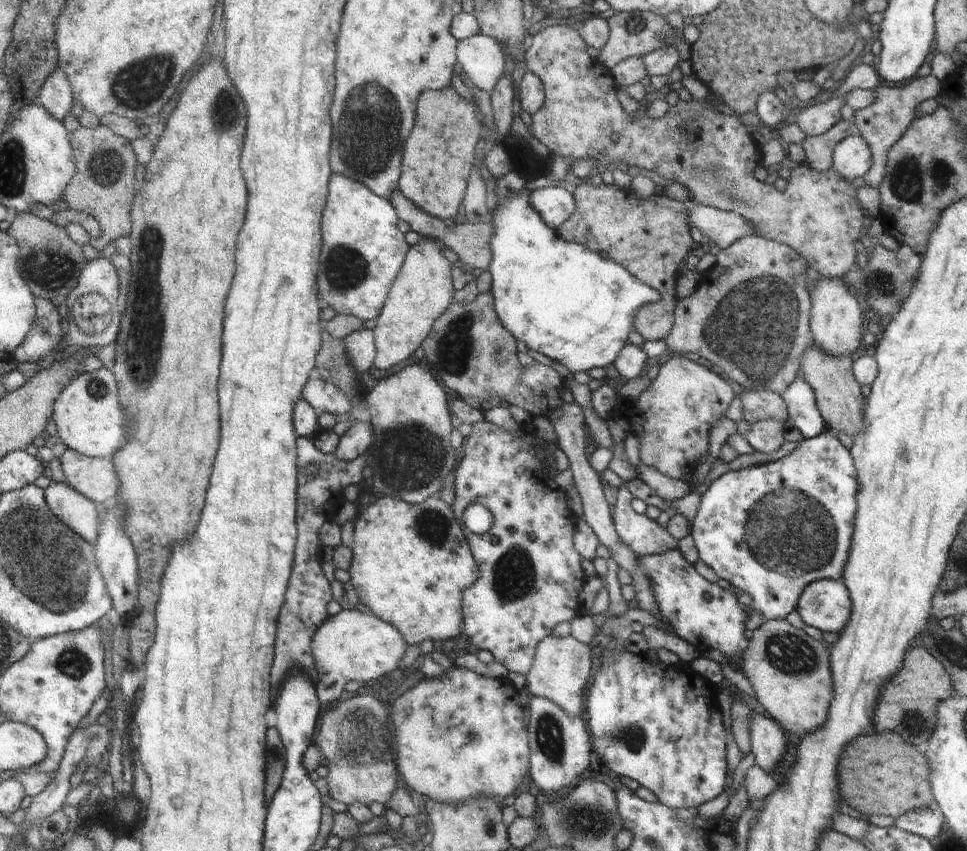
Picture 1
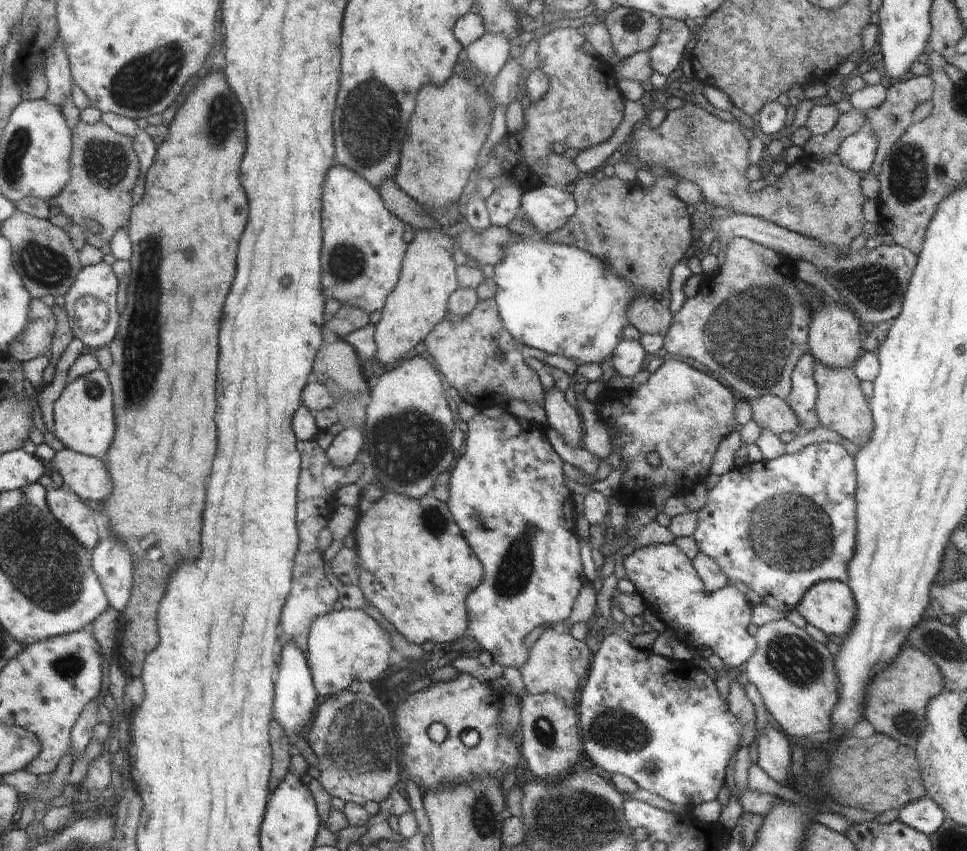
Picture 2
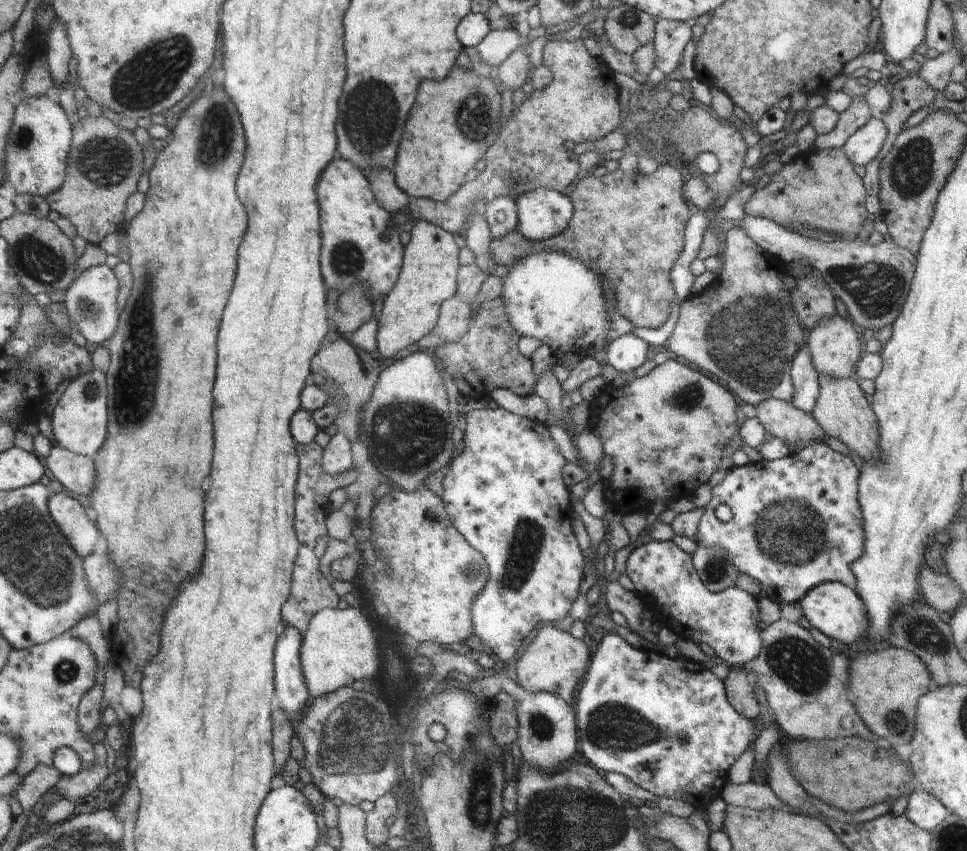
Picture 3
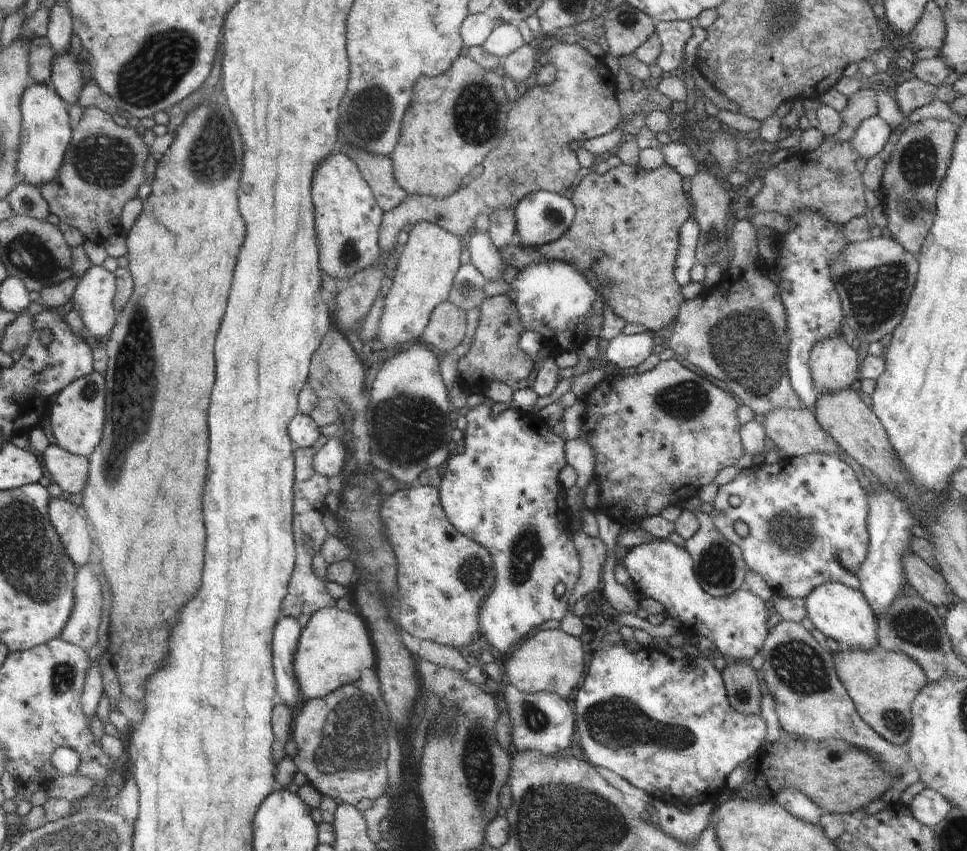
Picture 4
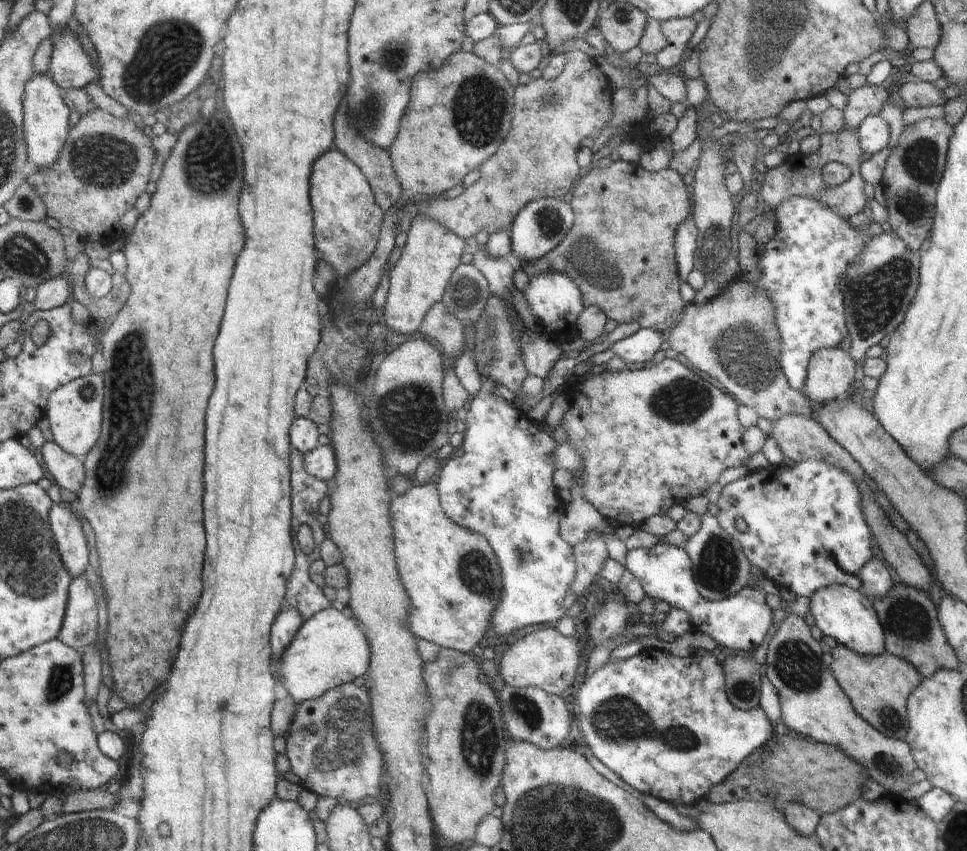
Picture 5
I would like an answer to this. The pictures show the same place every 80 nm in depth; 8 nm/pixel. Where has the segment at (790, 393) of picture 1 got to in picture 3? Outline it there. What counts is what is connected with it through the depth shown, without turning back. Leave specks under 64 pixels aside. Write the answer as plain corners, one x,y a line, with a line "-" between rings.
802,343
791,362
791,381
795,394
791,402
796,408
812,414
819,398
819,379
811,359
811,351

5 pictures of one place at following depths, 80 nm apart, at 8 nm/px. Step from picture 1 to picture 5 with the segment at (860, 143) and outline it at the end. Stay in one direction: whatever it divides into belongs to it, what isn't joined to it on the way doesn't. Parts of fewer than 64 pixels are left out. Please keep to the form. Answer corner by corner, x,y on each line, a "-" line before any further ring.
878,115
867,116
856,128
861,146
868,154
874,154
888,146
890,125

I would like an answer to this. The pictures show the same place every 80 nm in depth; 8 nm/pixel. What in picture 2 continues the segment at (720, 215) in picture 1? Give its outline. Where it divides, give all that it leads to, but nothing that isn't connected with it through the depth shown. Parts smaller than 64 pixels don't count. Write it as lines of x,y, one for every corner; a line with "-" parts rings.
737,213
729,218
717,219
711,223
711,228
716,231
722,248
725,248
729,238
744,237
770,247
773,251
779,251
783,255
791,255
794,261
811,262
840,292
840,296
846,298
846,304
858,316
859,321
874,326
884,320
892,320
900,314
904,292
908,288
908,280
917,263
917,256
910,249
896,243
890,246
880,244
873,249
863,248
860,251
853,250
844,254
834,245
823,245
819,240
790,232
787,228
752,215

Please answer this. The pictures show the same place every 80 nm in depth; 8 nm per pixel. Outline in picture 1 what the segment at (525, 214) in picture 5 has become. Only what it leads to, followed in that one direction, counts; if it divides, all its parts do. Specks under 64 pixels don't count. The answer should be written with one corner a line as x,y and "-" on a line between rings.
546,186
528,190
527,200
544,224
553,229
567,221
576,208
574,194
561,187

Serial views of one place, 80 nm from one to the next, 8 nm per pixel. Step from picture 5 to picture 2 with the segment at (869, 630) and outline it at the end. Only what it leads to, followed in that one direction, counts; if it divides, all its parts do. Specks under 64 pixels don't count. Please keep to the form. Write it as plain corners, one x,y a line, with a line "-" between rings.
827,580
807,590
797,611
824,634
844,638
854,624
856,604
847,583

